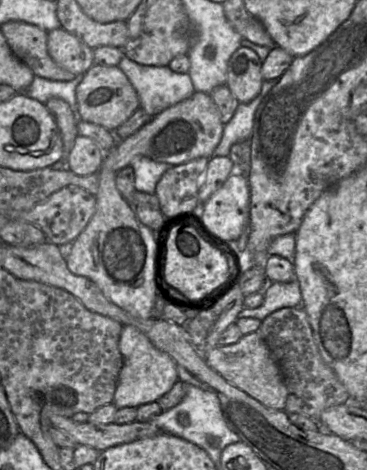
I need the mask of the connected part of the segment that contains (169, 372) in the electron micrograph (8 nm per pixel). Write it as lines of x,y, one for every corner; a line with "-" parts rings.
124,325
119,339
119,350
123,357
117,389
113,403
118,409
139,408
158,402
178,382
175,361
165,352
156,348
148,337
133,325

